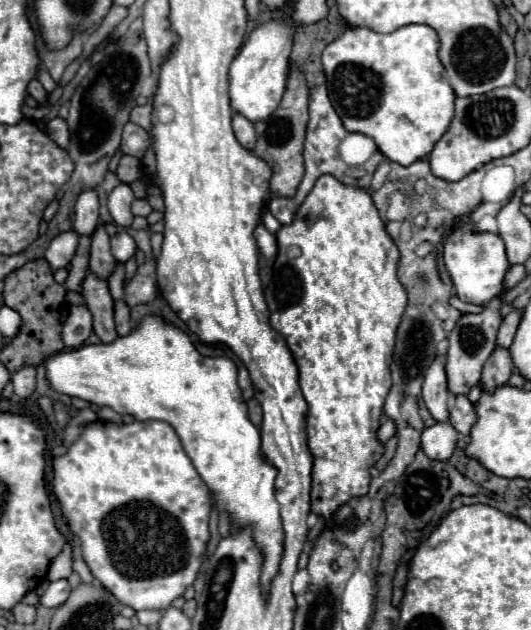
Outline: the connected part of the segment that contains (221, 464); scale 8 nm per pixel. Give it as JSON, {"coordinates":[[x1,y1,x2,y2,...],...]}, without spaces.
{"coordinates":[[145,316,139,328,135,328,129,336,117,338,111,344,79,346,73,350,51,354,43,360,43,366,49,386,59,394,75,396,97,406,109,406,119,414,131,414,135,420,161,420,175,428,183,450,213,492,217,510,229,512,239,528,245,524,253,526,253,538,265,556,261,584,263,592,267,592,271,578,279,570,279,560,283,552,283,528,273,488,277,470,259,456,261,436,259,430,249,422,247,406,239,396,237,366,229,358,201,356,185,332,171,324,165,324,159,316]]}

